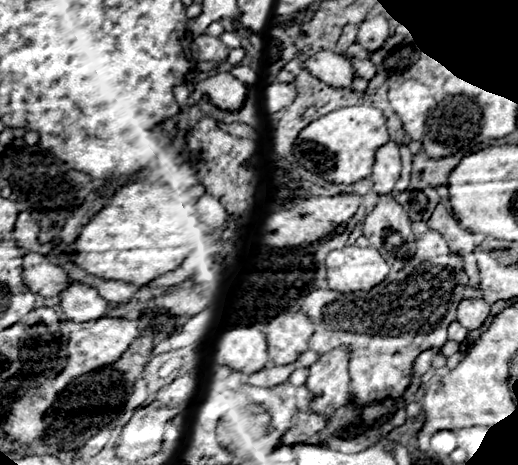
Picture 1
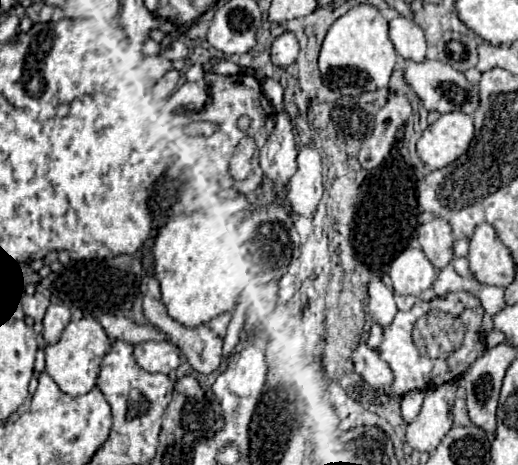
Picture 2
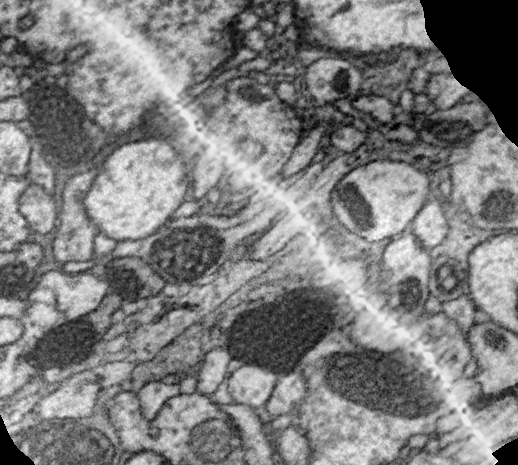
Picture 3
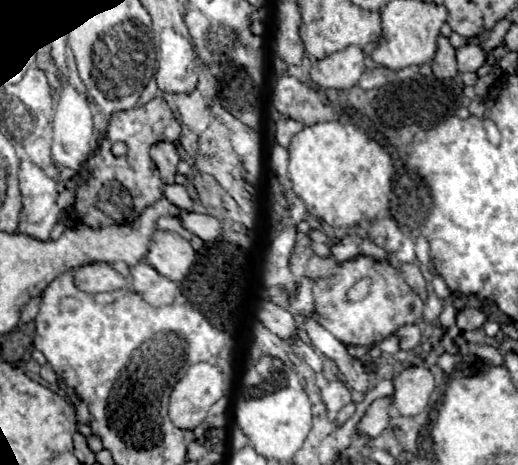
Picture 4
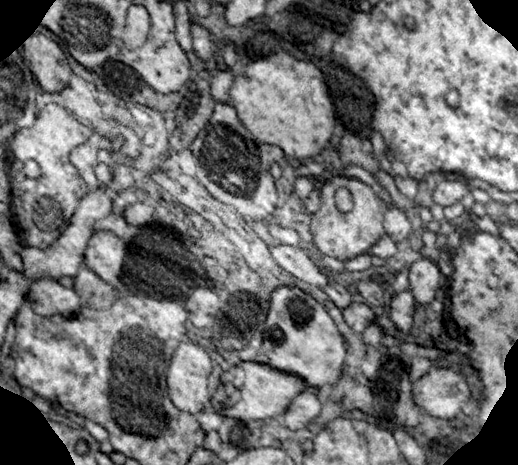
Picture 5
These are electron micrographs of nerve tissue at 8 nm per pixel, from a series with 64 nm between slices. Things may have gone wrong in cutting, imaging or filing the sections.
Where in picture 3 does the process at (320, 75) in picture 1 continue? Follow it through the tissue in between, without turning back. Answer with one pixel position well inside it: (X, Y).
(381, 109)

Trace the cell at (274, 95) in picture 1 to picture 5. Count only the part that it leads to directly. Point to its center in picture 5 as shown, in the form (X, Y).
(358, 317)

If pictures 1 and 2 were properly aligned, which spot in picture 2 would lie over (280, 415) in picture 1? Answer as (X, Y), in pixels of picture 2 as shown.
(473, 304)

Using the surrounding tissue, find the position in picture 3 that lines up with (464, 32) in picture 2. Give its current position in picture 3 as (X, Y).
(464, 272)

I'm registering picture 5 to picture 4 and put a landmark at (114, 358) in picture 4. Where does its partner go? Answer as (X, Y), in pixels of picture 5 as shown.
(96, 367)

